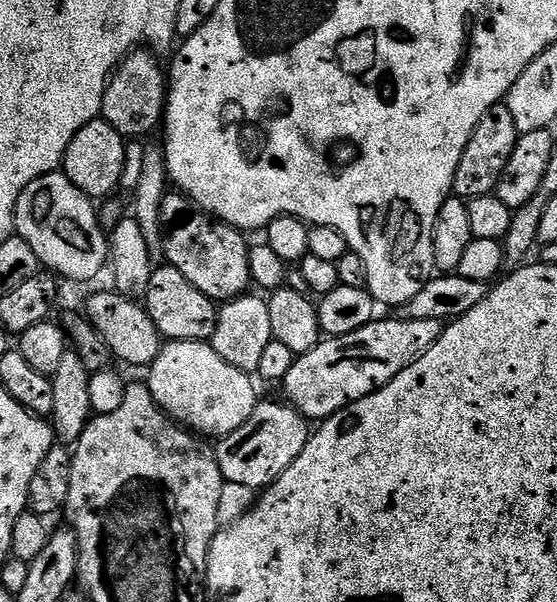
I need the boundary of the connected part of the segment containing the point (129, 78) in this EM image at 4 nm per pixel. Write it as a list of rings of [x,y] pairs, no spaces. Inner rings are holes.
[[[134,49],[109,77],[103,93],[100,118],[105,119],[126,140],[137,141],[162,126],[167,98],[167,71],[149,49]]]

